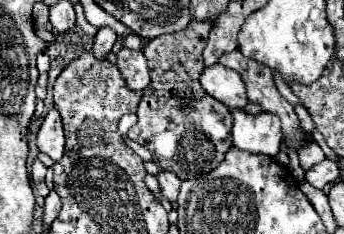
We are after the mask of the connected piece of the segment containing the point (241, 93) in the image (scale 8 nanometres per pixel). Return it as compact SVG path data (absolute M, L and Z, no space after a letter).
M220 63L206 67L200 75L200 83L208 95L222 101L228 109L242 109L248 103L242 77L234 69L228 69Z

